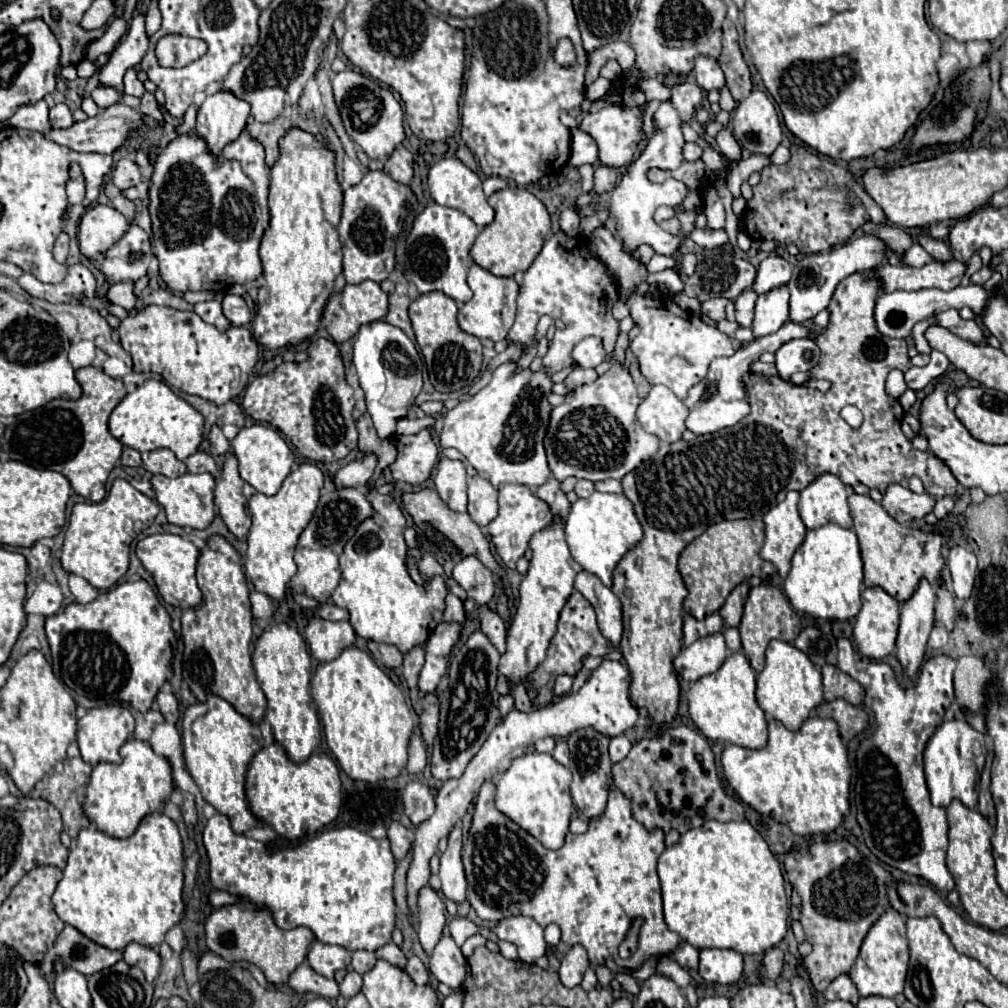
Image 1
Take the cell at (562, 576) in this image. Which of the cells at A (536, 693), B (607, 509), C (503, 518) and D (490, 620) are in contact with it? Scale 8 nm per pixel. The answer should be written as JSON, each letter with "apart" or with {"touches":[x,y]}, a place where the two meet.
{"A":{"touches":[549,640]},"B":{"touches":[569,548]},"C":{"touches":[538,531]},"D":{"touches":[505,640]}}

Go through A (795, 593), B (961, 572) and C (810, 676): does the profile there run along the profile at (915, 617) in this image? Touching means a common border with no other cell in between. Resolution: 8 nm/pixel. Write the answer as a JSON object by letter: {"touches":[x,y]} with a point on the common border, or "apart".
{"A":"apart","B":"apart","C":"apart"}

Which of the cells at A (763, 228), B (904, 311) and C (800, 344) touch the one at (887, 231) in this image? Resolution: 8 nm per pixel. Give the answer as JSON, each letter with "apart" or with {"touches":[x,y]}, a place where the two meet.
{"A":{"touches":[872,222]},"B":"apart","C":"apart"}

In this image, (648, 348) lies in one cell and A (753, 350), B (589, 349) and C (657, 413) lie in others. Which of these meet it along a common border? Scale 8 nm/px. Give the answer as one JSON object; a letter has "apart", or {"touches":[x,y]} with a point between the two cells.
{"A":{"touches":[708,370]},"B":"apart","C":{"touches":[669,389]}}

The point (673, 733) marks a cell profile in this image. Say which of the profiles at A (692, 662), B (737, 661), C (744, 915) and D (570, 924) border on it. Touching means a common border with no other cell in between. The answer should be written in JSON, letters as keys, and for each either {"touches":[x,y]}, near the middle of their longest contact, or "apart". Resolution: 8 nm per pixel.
{"A":"apart","B":{"touches":[702,734]},"C":{"touches":[716,820]},"D":{"touches":[632,812]}}

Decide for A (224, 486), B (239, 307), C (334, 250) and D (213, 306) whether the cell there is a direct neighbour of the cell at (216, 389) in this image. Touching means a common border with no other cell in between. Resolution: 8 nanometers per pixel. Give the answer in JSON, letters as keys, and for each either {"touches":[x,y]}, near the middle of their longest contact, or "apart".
{"A":"apart","B":{"touches":[240,325]},"C":{"touches":[254,337]},"D":{"touches":[210,323]}}

